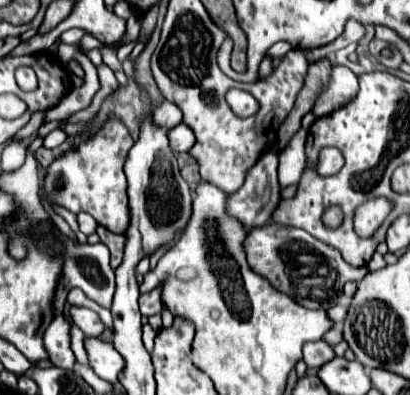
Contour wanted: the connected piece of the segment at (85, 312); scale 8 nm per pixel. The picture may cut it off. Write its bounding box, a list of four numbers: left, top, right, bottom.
[69,306,103,336]

